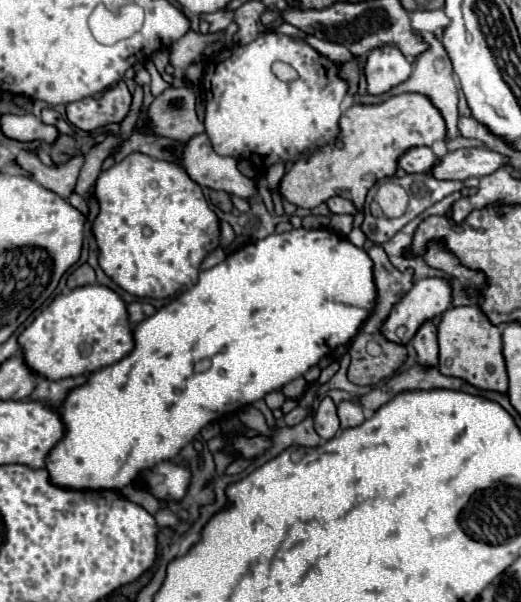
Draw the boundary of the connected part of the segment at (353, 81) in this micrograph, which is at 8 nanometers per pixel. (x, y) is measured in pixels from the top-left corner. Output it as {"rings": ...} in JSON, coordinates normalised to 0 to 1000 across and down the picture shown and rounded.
{"rings":[[[676,95],[672,101],[656,105],[653,108],[653,118],[649,118],[653,131],[660,131],[668,138],[668,158],[683,158],[683,148],[687,148],[687,135],[691,135],[691,111],[687,111],[687,98]]]}

